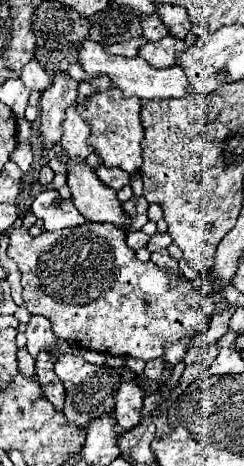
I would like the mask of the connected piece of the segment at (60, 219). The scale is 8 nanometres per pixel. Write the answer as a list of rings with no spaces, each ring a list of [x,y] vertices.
[[[54,190],[40,192],[32,202],[32,212],[36,218],[44,220],[46,230],[62,230],[86,222],[72,200],[62,200],[60,194]]]

